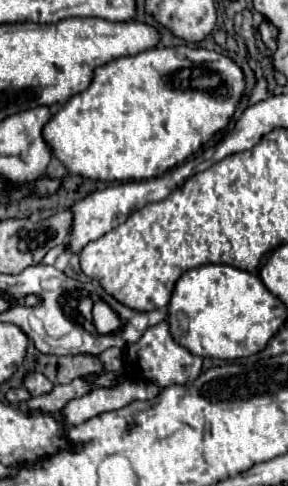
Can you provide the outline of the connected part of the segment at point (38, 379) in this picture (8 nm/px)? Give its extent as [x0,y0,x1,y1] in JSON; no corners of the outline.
[23,371,53,397]

